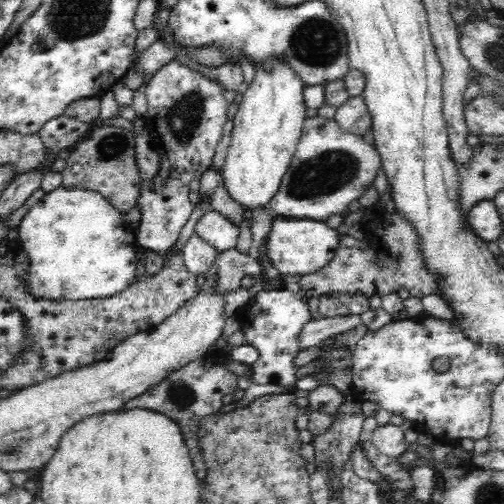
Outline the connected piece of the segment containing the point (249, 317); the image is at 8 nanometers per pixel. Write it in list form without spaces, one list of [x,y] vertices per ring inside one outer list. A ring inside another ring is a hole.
[[[268,289],[258,291],[255,296],[236,311],[240,329],[245,334],[245,343],[253,346],[258,352],[258,360],[251,366],[254,384],[274,384],[293,387],[298,379],[295,374],[294,358],[298,348],[298,333],[311,319],[308,303],[299,294],[288,289]]]

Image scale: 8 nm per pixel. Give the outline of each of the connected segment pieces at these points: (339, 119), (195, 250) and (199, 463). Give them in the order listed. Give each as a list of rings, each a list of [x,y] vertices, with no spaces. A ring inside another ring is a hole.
[[[361,95],[350,97],[337,107],[333,119],[343,131],[359,137],[371,130],[371,116]]]
[[[196,233],[187,240],[183,247],[183,261],[186,270],[192,274],[209,274],[215,265],[217,250],[202,240]]]
[[[229,349],[223,352],[210,351],[195,362],[186,364],[180,370],[172,372],[164,381],[159,382],[154,389],[148,390],[145,394],[139,395],[125,408],[145,408],[172,418],[174,423],[181,428],[186,447],[188,447],[190,458],[195,468],[195,475],[199,481],[205,483],[206,465],[199,447],[198,430],[201,421],[205,416],[216,414],[223,407],[222,398],[226,395],[233,395],[238,389],[237,376],[226,369],[226,363],[232,361]]]

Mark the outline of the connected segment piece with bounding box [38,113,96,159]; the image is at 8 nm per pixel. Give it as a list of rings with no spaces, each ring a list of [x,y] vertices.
[[[62,113],[46,121],[38,133],[48,153],[58,159],[58,154],[62,150],[72,149],[78,140],[82,140],[88,134],[88,130],[95,123],[84,123]]]

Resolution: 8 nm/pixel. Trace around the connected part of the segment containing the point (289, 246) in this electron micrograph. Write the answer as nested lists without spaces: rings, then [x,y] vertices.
[[[276,215],[266,239],[266,254],[272,266],[283,276],[300,274],[302,276],[325,267],[338,250],[340,236],[325,222],[308,219],[293,219]]]

